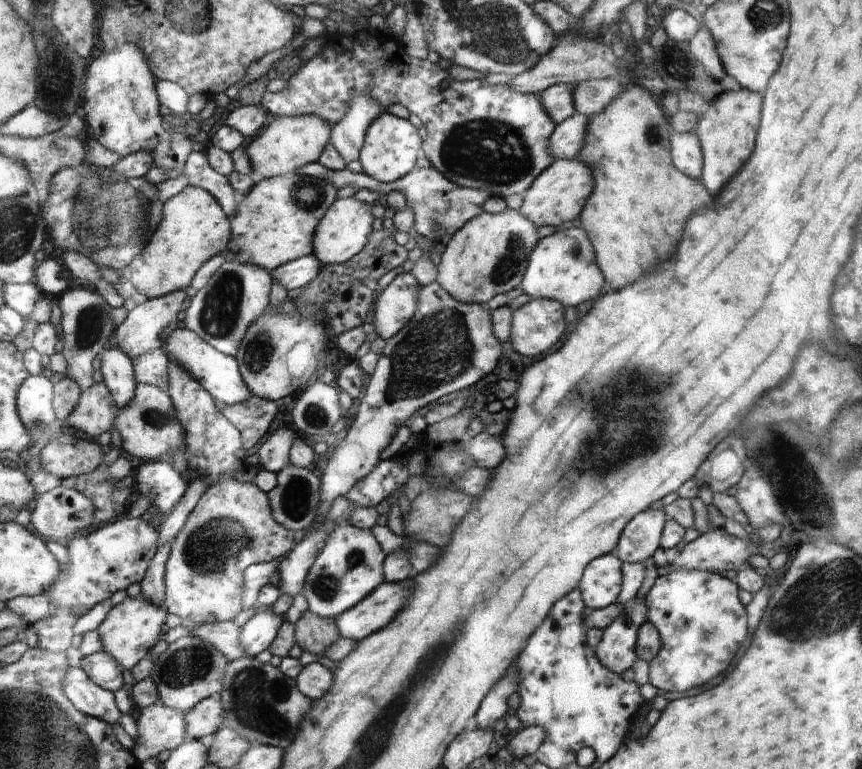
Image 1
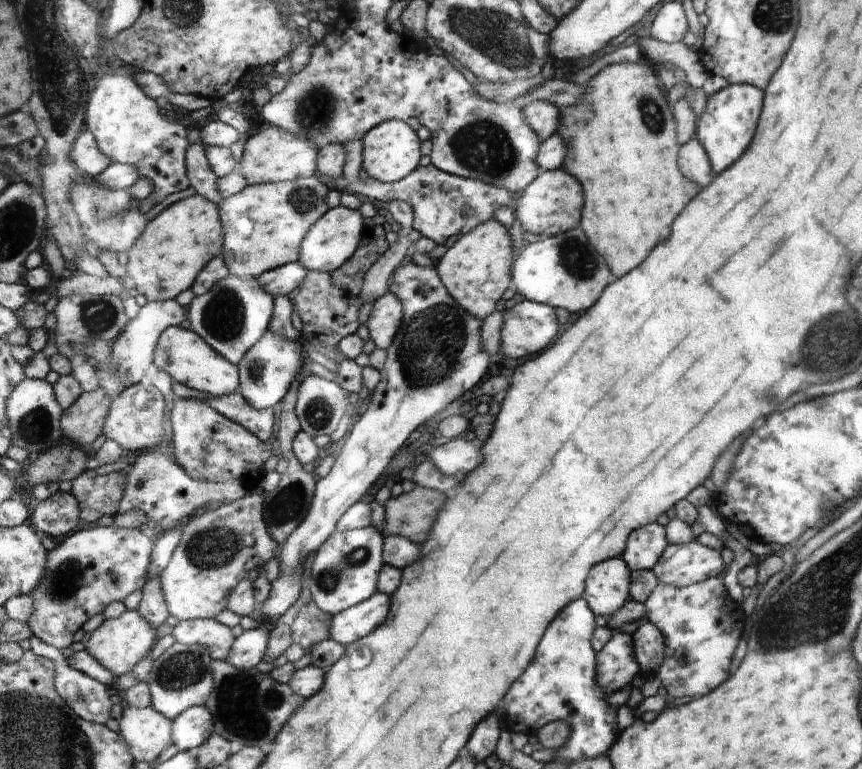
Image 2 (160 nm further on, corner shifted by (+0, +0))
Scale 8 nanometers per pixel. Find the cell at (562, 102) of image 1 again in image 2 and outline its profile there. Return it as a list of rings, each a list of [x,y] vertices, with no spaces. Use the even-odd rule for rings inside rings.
[[[532,101],[523,110],[525,121],[539,139],[543,141],[553,136],[557,130],[557,122],[560,121],[561,109],[547,102]]]

